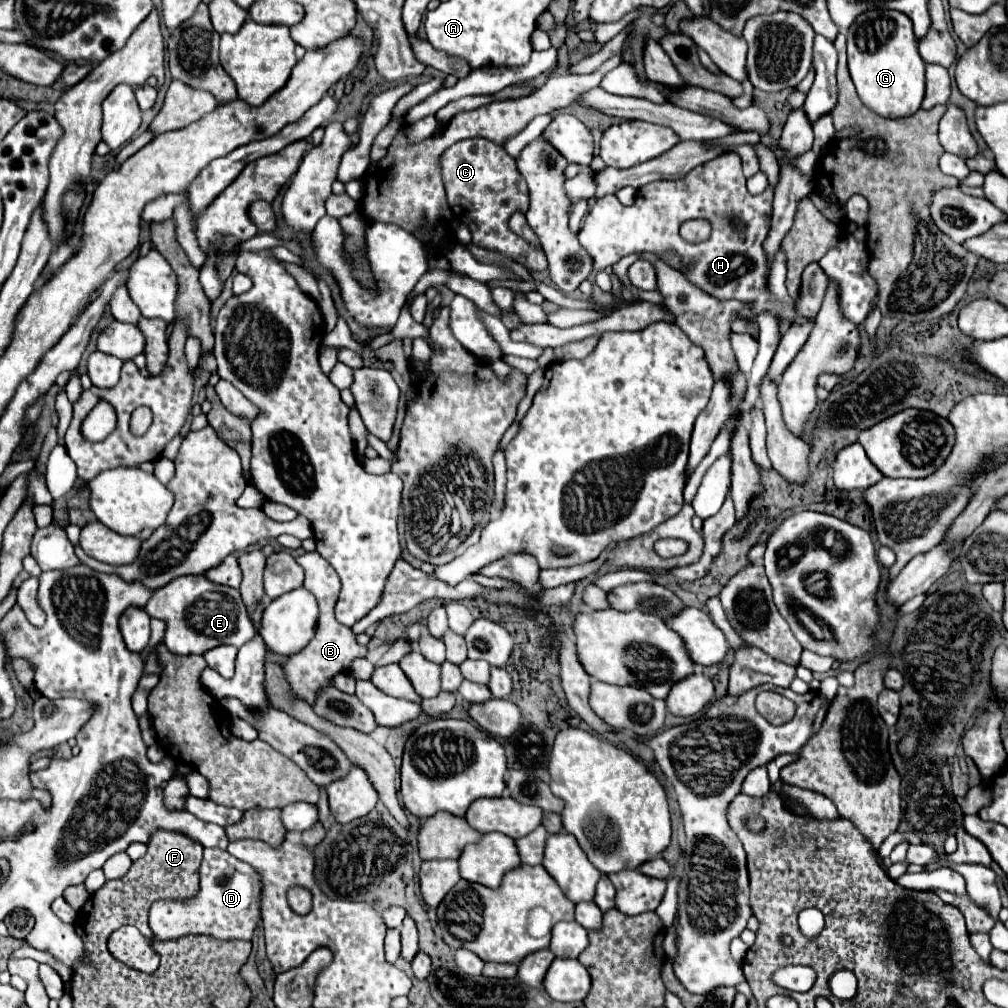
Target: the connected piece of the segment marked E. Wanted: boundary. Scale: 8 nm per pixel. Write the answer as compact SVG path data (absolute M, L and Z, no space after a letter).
M201 575L177 577L163 589L157 589L145 605L145 611L151 618L165 621L167 629L163 641L171 653L179 655L201 655L217 645L241 647L243 643L251 641L251 637L255 637L255 629L247 619L239 591L211 583Z

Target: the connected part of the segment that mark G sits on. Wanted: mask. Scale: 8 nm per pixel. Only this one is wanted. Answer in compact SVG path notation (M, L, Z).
M867 11L847 31L849 73L861 101L881 117L913 115L925 97L925 61L917 51L911 19L901 11Z

